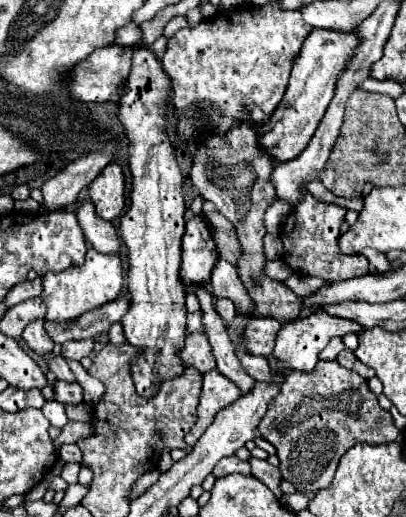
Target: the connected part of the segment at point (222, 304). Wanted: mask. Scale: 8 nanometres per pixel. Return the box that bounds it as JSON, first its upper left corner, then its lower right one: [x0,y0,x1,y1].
[215,299,235,323]

